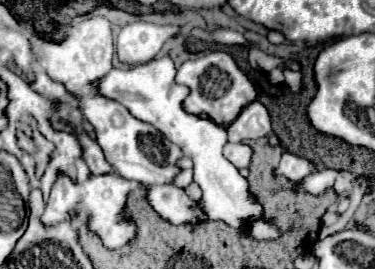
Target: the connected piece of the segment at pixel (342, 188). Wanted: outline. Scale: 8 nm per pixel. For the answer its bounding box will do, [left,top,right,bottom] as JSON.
[334,171,354,199]

